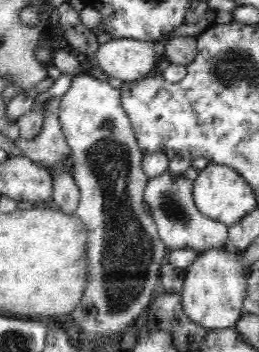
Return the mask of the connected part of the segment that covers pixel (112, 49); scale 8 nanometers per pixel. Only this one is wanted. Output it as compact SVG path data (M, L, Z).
M131 38L111 39L99 46L95 58L111 80L118 79L121 83L136 82L149 76L161 59L156 55L153 43Z

